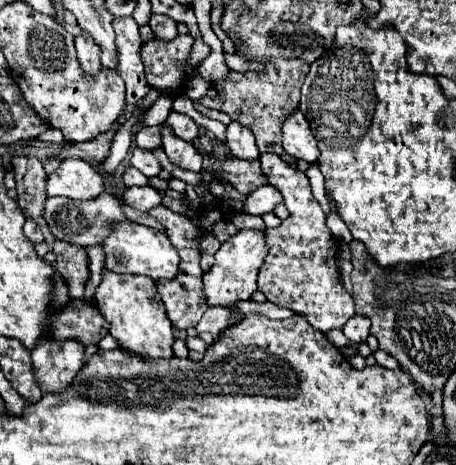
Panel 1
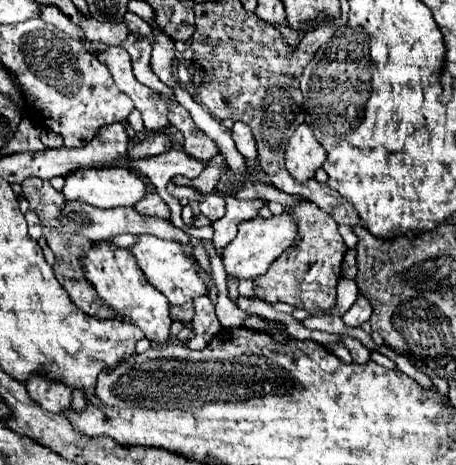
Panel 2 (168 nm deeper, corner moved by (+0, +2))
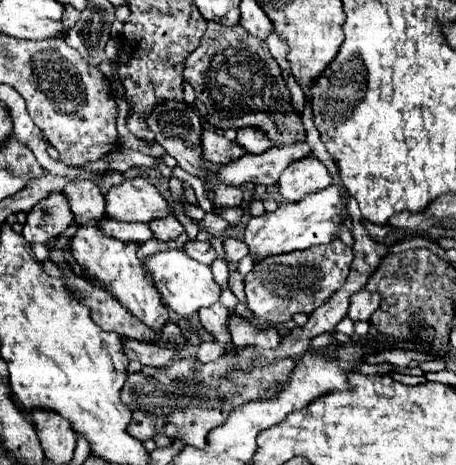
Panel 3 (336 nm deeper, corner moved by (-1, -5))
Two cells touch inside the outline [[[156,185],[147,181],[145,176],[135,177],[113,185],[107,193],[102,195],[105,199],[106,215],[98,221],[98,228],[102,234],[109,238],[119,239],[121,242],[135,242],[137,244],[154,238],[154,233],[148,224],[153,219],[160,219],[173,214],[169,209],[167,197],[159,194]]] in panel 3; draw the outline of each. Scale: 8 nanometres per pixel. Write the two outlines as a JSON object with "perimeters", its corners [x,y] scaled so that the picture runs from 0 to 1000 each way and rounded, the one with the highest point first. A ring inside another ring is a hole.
{"perimeters":[[[[318,378],[268,389],[224,419],[230,428],[230,465],[250,475],[327,482],[336,471],[379,460],[366,424],[349,415],[342,398],[327,394]]],[[[235,465],[215,475],[215,490],[224,503],[237,505],[239,512],[261,514],[265,520],[305,525],[338,512],[338,501],[327,492],[325,482],[250,475]]]]}

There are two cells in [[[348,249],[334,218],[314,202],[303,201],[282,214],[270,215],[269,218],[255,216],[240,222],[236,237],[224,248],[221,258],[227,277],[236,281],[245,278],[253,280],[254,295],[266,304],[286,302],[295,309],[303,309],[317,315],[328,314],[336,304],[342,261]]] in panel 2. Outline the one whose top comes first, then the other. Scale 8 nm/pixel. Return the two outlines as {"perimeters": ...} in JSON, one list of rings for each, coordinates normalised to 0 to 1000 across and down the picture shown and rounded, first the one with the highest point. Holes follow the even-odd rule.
{"perimeters":[[[[664,432],[629,452],[654,480],[654,503],[632,533],[588,574],[579,591],[557,600],[557,634],[583,654],[627,649],[647,665],[689,677],[719,675],[739,647],[739,611],[748,598],[759,531],[732,469],[684,432]]],[[[632,454],[618,456],[610,462],[592,462],[590,469],[575,469],[570,465],[559,465],[526,477],[526,484],[520,490],[518,510],[511,512],[509,520],[491,533],[487,546],[487,559],[498,587],[498,596],[511,598],[511,602],[529,604],[533,600],[555,602],[564,594],[579,591],[588,583],[588,574],[594,574],[594,568],[601,566],[605,557],[632,533],[638,533],[649,505],[654,503],[654,480],[649,471],[640,467],[640,458]]]]}

